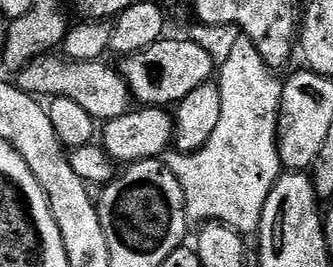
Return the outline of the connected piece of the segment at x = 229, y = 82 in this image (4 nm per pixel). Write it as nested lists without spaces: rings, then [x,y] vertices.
[[[239,35],[226,61],[218,67],[221,116],[210,137],[195,152],[172,149],[163,156],[164,165],[182,186],[189,224],[220,222],[239,233],[259,228],[266,197],[282,173],[276,145],[280,95],[273,75],[253,43]]]

